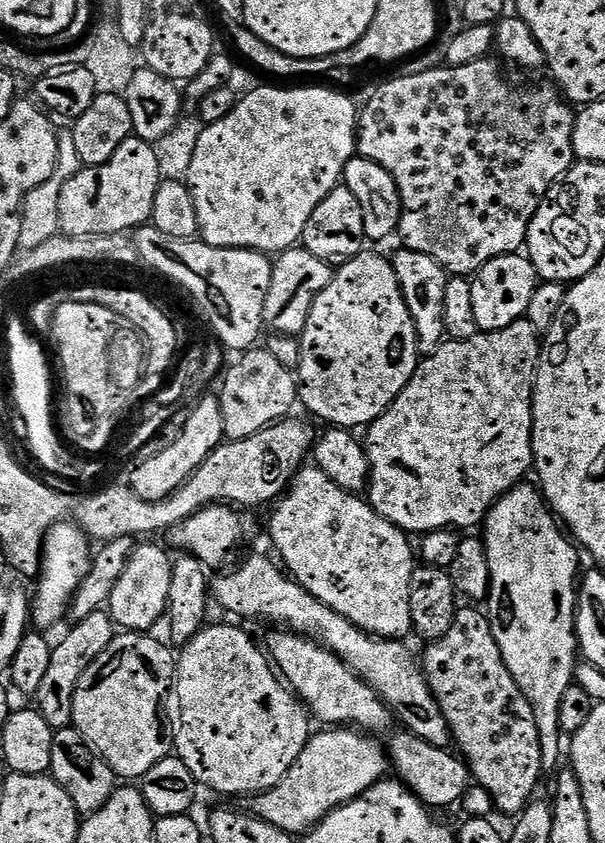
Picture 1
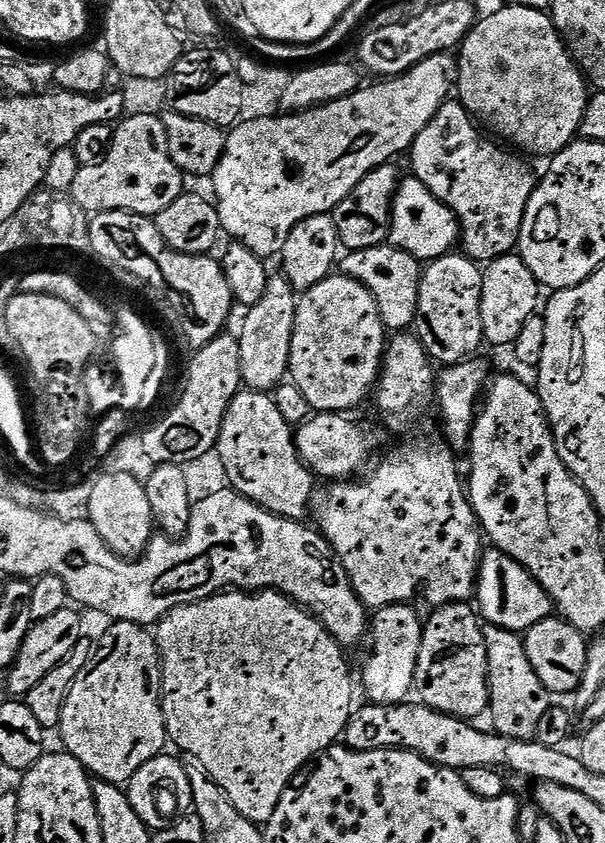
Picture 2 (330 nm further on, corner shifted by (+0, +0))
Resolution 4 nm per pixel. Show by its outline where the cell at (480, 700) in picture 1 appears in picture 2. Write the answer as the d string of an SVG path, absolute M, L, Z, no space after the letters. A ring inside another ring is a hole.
M488 624L484 630L486 638L486 654L488 655L488 706L491 727L501 736L508 736L511 740L531 741L538 730L538 722L542 722L542 714L546 714L550 703L550 693L546 686L534 674L534 666L530 666L530 658L524 649L524 641L517 633L508 629L499 628L494 624Z

